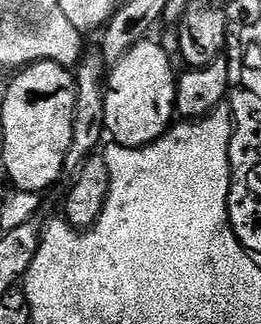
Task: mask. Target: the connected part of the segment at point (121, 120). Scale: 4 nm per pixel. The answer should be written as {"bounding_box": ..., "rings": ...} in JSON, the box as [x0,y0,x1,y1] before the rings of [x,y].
{"bounding_box":[103,40,177,146],"rings":[[[144,40],[130,46],[119,61],[110,67],[105,78],[104,118],[103,124],[106,133],[112,134],[114,141],[121,146],[144,146],[155,142],[167,133],[176,117],[175,112],[175,83],[177,81],[177,70],[171,67],[171,58],[152,40]]]}

